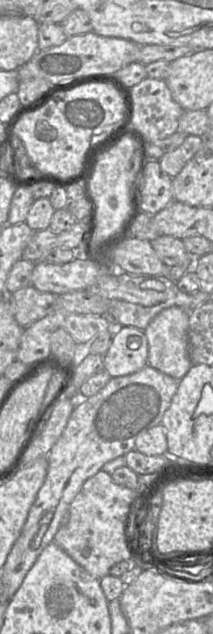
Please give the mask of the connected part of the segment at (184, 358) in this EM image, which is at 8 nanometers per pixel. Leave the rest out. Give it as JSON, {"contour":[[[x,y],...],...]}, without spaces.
{"contour":[[[180,307],[162,310],[144,330],[148,341],[148,365],[181,380],[192,362],[189,356],[189,313]]]}

